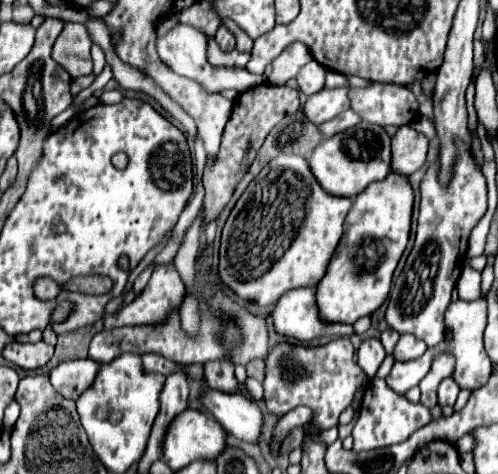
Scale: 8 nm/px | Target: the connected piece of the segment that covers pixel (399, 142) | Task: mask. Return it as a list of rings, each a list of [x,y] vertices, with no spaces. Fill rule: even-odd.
[[[410,125],[400,127],[392,135],[392,171],[404,177],[410,177],[426,161],[428,139],[414,131]],[[416,167],[416,169],[414,169]]]

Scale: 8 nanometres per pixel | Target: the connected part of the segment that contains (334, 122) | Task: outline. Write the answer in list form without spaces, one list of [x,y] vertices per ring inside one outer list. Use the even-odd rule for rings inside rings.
[[[348,109],[348,111],[340,113],[338,117],[334,117],[334,119],[326,121],[326,123],[322,123],[322,125],[320,125],[320,131],[322,131],[326,137],[330,137],[330,135],[342,133],[342,131],[346,131],[346,129],[358,125],[360,121],[362,121],[362,119],[360,119],[352,109]]]

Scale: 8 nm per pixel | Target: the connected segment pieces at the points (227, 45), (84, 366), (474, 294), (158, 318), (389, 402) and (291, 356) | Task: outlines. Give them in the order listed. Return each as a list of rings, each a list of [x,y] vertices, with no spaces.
[[[220,27],[218,29],[218,33],[216,33],[216,41],[218,41],[218,45],[222,47],[222,49],[226,49],[226,51],[230,51],[232,49],[232,45],[236,45],[236,37],[234,37],[234,33],[228,29],[228,27]]]
[[[90,357],[62,361],[50,371],[52,387],[66,399],[78,399],[80,393],[94,381],[98,373],[98,363]]]
[[[468,263],[462,269],[462,275],[456,283],[459,299],[464,301],[474,301],[478,297],[482,297],[482,289],[480,289],[480,273],[476,273],[476,269],[472,269]]]
[[[158,265],[154,269],[146,289],[130,305],[126,305],[120,313],[104,315],[104,329],[114,329],[114,327],[122,327],[122,325],[162,325],[162,323],[166,323],[168,315],[172,311],[176,311],[176,307],[182,303],[184,291],[186,291],[186,287],[184,287],[178,271],[174,269],[174,265]]]
[[[372,379],[366,387],[362,405],[360,405],[360,417],[352,429],[352,439],[354,439],[354,451],[370,451],[370,449],[380,449],[380,447],[390,447],[396,443],[402,443],[408,439],[414,431],[420,427],[428,425],[432,421],[432,413],[428,407],[422,403],[412,403],[404,395],[396,395],[384,379]]]
[[[346,337],[336,339],[324,347],[300,347],[280,343],[266,357],[264,397],[268,411],[286,415],[298,405],[308,405],[314,411],[312,425],[316,429],[330,429],[338,425],[340,413],[352,403],[354,393],[366,383],[368,377],[358,367],[358,363],[354,363],[354,347]]]

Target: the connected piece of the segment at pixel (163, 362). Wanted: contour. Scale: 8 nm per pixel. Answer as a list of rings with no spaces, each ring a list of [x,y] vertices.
[[[144,353],[142,363],[144,363],[146,371],[162,373],[162,375],[170,375],[174,371],[174,367],[176,367],[176,363],[172,363],[170,359],[166,359],[166,357],[158,355],[158,353]]]

